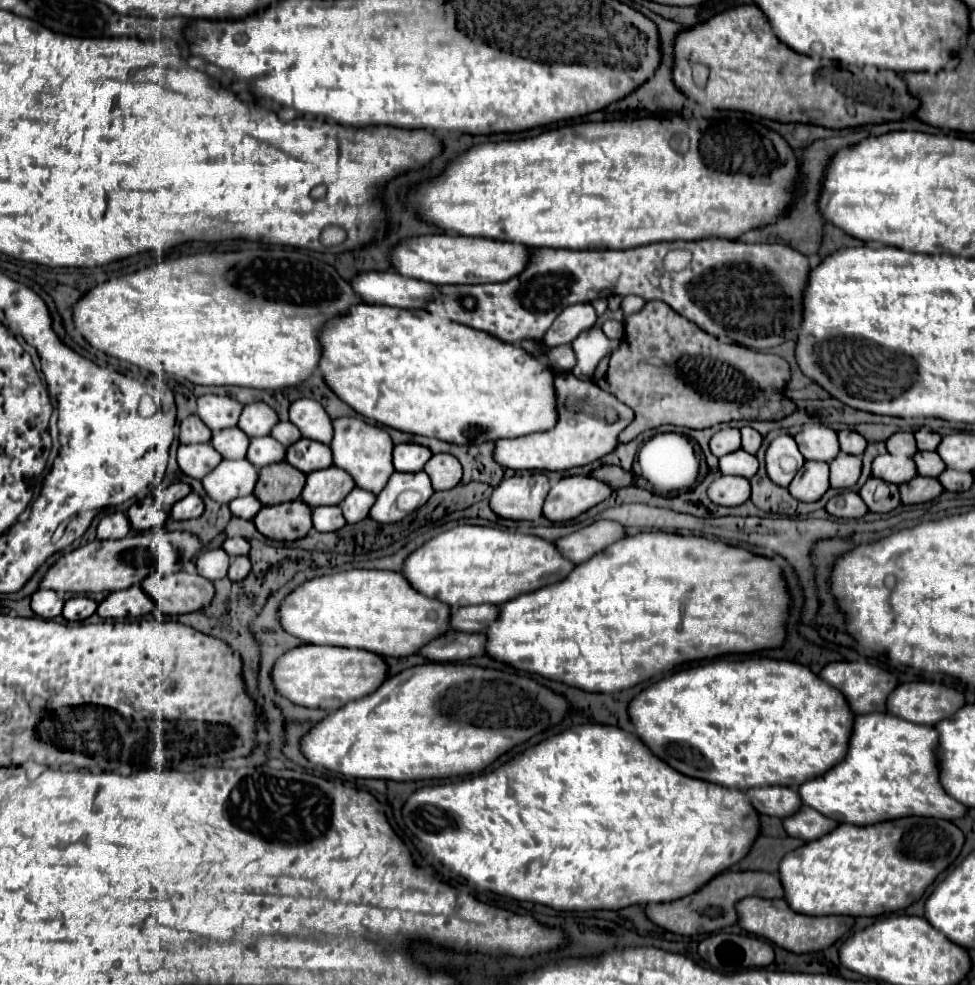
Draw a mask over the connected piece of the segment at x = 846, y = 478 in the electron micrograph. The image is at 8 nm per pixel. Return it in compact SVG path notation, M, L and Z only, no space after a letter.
M840 453L830 463L830 485L834 489L848 489L860 479L860 473L862 473L862 459Z

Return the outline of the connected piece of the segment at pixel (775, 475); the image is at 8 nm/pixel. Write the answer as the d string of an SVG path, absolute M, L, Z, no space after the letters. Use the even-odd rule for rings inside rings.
M780 435L770 443L766 451L766 471L774 483L788 487L802 465L804 457L790 435Z

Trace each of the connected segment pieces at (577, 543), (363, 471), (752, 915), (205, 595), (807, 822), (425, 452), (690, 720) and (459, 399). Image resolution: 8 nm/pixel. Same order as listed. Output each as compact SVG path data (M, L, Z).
M596 521L568 537L562 537L556 541L558 549L564 557L574 561L576 565L588 561L592 555L604 551L612 543L620 541L620 537L626 537L626 529L616 521Z
M358 417L334 419L334 439L332 439L330 447L334 453L334 465L348 471L354 477L358 487L362 487L374 495L378 495L384 489L390 475L394 473L394 467L392 467L394 443L392 443L390 435L376 425L366 423L364 419L358 419Z
M748 897L738 903L738 917L740 927L746 931L760 935L778 947L792 951L792 953L812 953L822 951L834 945L844 933L848 933L854 927L854 917L810 917L796 913L788 907L784 899L760 899L760 897Z
M184 571L166 577L152 573L142 581L142 589L166 615L184 615L200 611L208 607L208 603L212 603L212 595L216 595L212 581Z
M802 807L798 813L784 819L784 829L788 831L788 835L802 841L816 841L836 829L836 825L838 823L832 823L832 819L828 819L826 815L812 811L812 807Z
M404 443L394 447L394 467L396 471L404 473L416 473L424 469L428 459L432 457L432 451L428 447L416 445L416 443Z
M716 659L674 673L634 697L628 713L638 737L670 767L676 767L676 771L688 777L742 791L762 785L796 789L804 779L824 775L826 767L832 767L844 755L854 715L836 687L824 683L804 665L776 659Z
M386 305L352 307L348 315L332 319L322 331L320 341L324 349L320 373L326 385L344 403L366 419L456 445L480 445L504 437L512 439L548 431L556 425L556 373L546 359L528 355L520 345L492 339L492 335L484 335L484 331L440 319L440 315L432 315L424 309L418 315L416 311Z

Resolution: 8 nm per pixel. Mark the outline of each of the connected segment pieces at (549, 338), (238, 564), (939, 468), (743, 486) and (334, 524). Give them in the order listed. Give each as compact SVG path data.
M590 303L566 307L556 319L556 323L552 323L550 331L544 335L544 341L552 347L572 343L582 331L590 329L596 323L596 319L596 309Z
M234 557L232 563L230 563L228 579L232 579L232 581L246 579L248 573L250 573L250 569L252 569L252 565L250 565L250 559L248 557Z
M918 451L914 455L914 463L918 467L918 473L924 477L938 477L946 469L940 455L932 453L932 451Z
M720 475L708 489L708 497L716 505L724 507L736 507L750 499L750 483L744 477L730 477Z
M316 507L312 511L312 523L316 531L328 533L328 531L338 531L340 527L344 527L346 519L340 507Z

